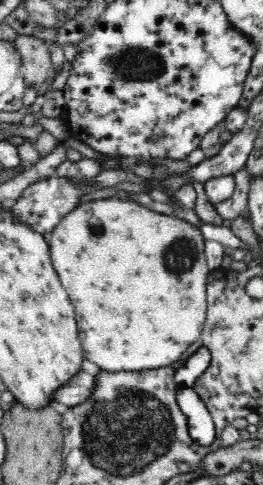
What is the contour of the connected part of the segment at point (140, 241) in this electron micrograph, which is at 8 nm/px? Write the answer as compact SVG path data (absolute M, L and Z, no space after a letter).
M120 197L90 201L84 199L73 211L70 211L59 221L58 226L53 231L44 234L44 238L49 244L51 259L53 259L53 265L59 273L59 277L61 277L61 283L67 289L67 293L69 293L73 305L75 305L75 319L77 319L79 339L81 339L81 345L83 345L83 351L85 351L85 359L93 361L95 365L101 365L101 369L105 369L105 371L157 369L175 363L185 353L185 350L199 339L207 315L206 289L211 270L206 260L205 239L200 227L187 222L183 218L179 219L175 216L151 211L142 204Z

